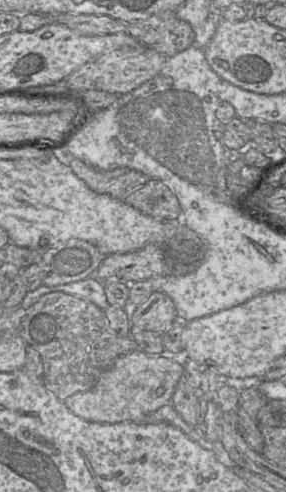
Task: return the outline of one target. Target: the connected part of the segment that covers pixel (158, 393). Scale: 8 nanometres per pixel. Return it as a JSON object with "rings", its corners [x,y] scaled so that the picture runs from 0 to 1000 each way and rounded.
{"rings":[[[476,709],[423,724],[364,752],[325,787],[241,805],[224,817],[252,839],[304,856],[483,858],[510,843],[598,819],[640,754],[633,728],[584,720],[528,724]]]}

